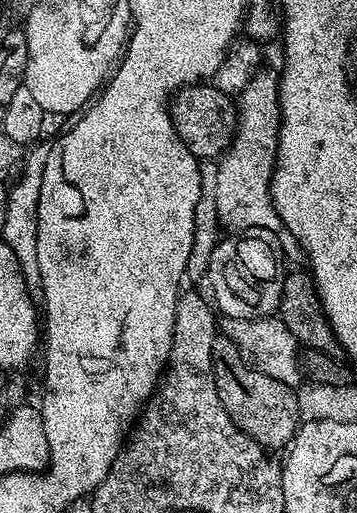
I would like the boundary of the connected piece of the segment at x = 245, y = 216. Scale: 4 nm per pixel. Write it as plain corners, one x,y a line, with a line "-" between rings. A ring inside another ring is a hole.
259,69
252,81
248,81
242,94
237,96
238,130
234,132
234,140
218,163
216,209
219,224
225,230
227,227
227,232
268,229
268,233
276,237
283,260
287,264
298,265
304,259
302,246
280,221
270,196
270,178
274,175
274,163
278,159
278,129
282,111
278,107
279,76
266,70

